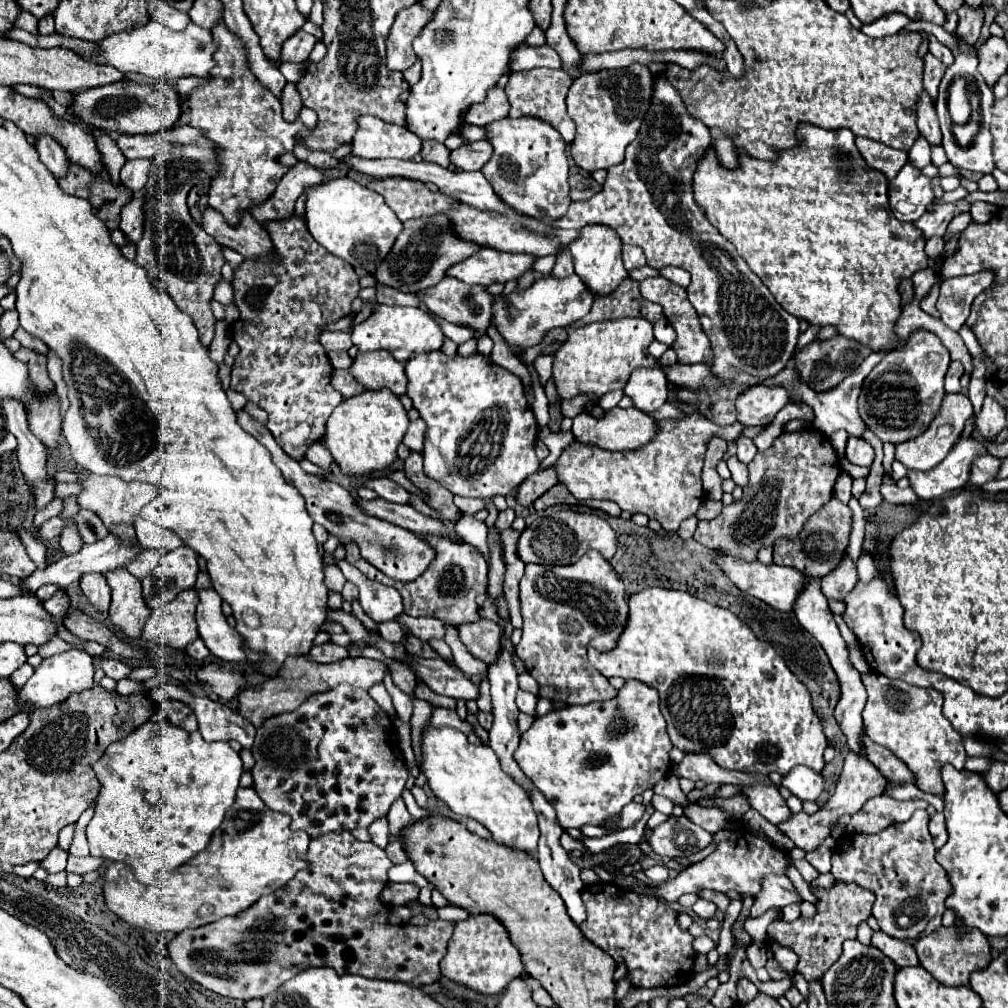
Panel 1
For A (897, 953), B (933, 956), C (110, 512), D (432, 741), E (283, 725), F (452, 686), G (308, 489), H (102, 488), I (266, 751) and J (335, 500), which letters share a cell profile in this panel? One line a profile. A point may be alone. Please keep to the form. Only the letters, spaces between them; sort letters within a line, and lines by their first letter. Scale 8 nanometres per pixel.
A
B
C H
D
E I
F
G J

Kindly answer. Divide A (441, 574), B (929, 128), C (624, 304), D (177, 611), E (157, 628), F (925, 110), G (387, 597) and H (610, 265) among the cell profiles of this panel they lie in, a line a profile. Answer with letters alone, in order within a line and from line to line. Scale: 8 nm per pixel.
A
B F
C
D E
G
H

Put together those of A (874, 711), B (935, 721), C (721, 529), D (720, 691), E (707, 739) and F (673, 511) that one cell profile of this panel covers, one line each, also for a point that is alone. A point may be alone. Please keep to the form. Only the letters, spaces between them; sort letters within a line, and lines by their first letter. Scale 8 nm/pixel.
A B
C
D E
F

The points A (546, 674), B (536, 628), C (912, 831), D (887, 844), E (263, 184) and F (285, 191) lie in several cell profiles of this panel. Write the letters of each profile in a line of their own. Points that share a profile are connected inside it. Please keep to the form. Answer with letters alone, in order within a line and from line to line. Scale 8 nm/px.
A B
C D
E
F

